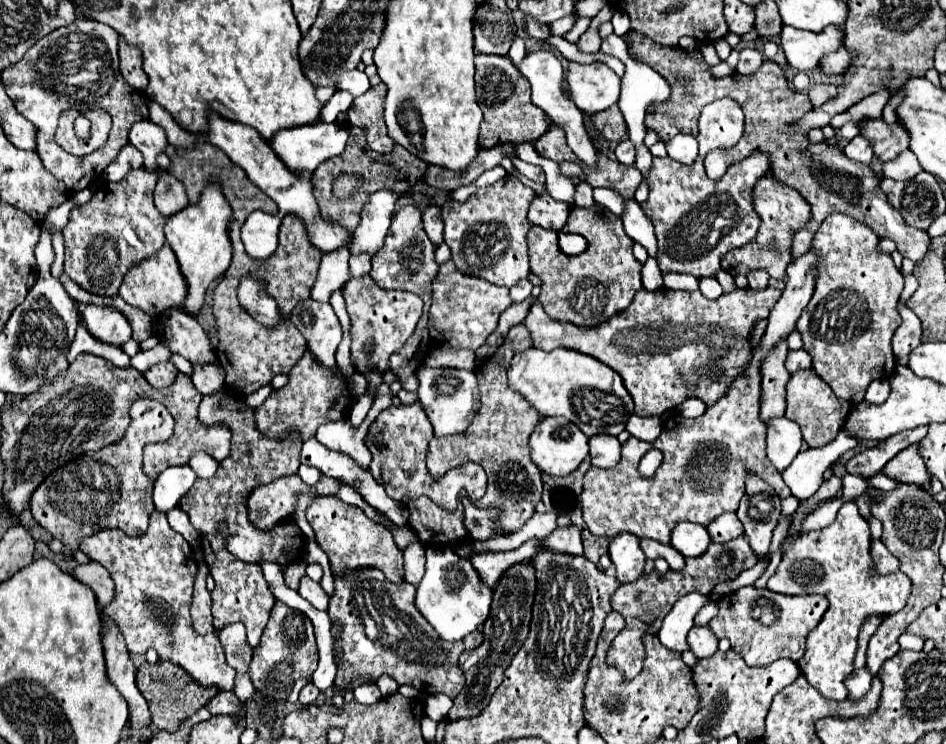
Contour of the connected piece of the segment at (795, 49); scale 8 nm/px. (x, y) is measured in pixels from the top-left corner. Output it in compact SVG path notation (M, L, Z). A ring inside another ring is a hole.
M784 26L780 34L780 46L790 68L798 72L812 72L826 52L832 52L840 46L842 38L844 34L834 26L828 26L820 34Z

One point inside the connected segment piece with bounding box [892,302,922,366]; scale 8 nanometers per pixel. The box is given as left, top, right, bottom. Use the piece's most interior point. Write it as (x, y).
(907, 337)

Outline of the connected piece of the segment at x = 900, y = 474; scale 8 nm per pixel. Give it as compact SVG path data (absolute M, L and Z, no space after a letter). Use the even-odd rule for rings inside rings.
M912 444L898 452L882 470L888 478L908 484L926 484L930 480L930 474L924 466L922 456L918 454L918 444Z

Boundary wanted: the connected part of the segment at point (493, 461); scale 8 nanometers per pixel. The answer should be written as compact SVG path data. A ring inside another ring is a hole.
M514 326L508 332L504 344L496 350L496 354L484 360L476 370L478 388L480 388L480 410L476 418L462 434L448 436L448 438L434 438L430 442L430 450L426 458L429 472L442 473L442 477L448 470L458 468L466 462L476 462L484 466L484 472L488 476L488 490L480 504L484 508L488 506L500 508L502 516L498 524L504 526L504 530L508 530L510 534L524 526L524 522L534 514L534 506L540 502L542 496L540 470L532 462L528 450L528 438L536 422L540 422L540 416L534 410L534 406L526 402L526 398L520 398L516 390L514 392L510 390L506 378L506 370L510 366L512 356L532 346L534 342L526 326Z

